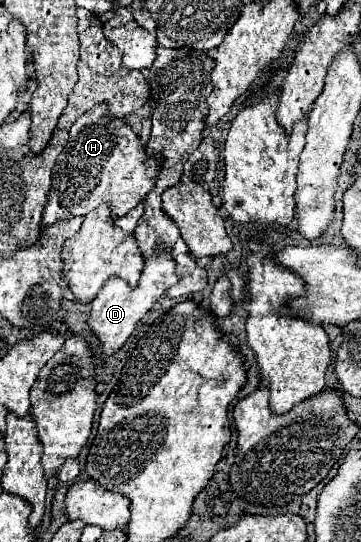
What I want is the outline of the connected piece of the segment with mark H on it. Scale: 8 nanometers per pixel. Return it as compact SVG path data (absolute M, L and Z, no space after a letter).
M98 104L70 128L68 144L52 170L52 188L42 226L50 226L60 218L84 216L102 202L110 204L112 218L116 220L148 196L158 172L160 156L148 154L140 136L124 120L108 114L106 104Z

